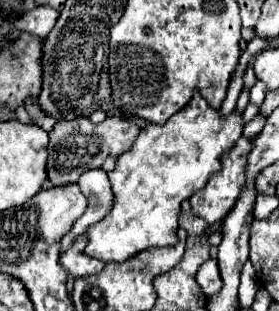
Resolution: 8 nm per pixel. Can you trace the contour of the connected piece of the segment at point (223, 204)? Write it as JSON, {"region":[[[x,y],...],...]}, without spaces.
{"region":[[[241,137],[235,147],[221,159],[221,171],[215,173],[207,185],[189,199],[195,215],[207,223],[223,221],[227,217],[227,211],[235,207],[241,189],[245,189],[245,167],[249,151],[251,139]]]}

